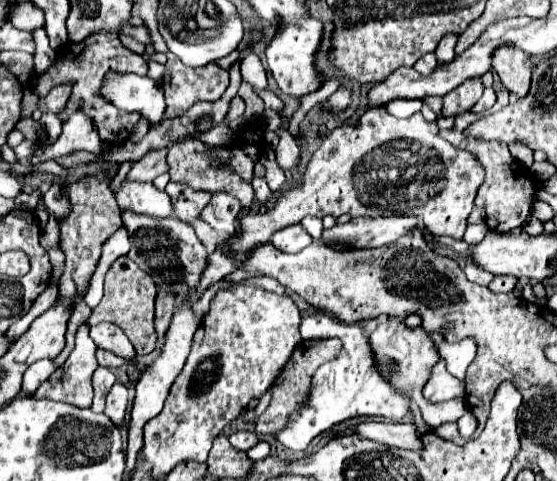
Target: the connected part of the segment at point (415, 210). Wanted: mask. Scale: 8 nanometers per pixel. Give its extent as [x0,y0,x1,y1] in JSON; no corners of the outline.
[228,107,484,257]

